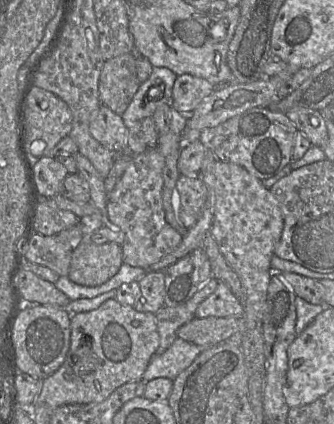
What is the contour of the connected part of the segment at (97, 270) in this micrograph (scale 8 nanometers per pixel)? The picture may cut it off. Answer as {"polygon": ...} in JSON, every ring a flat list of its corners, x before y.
{"polygon":[[84,240,73,250,69,279,82,286,97,287,106,283,112,278,123,264,122,247,116,242,94,244]]}

